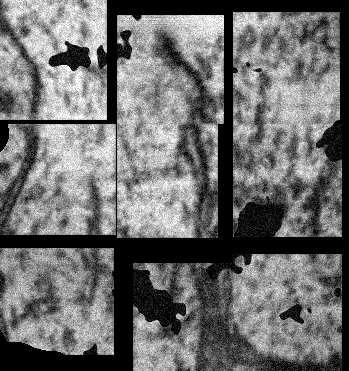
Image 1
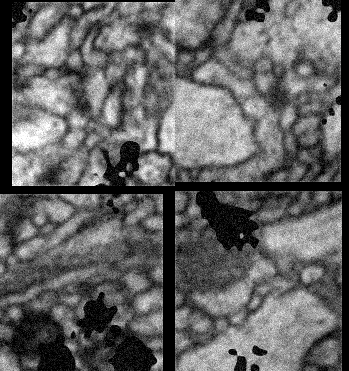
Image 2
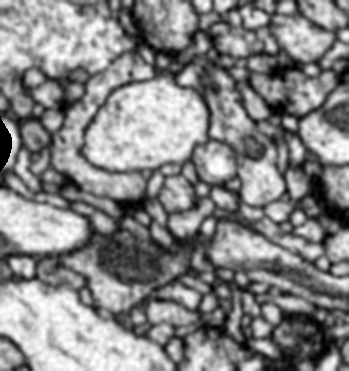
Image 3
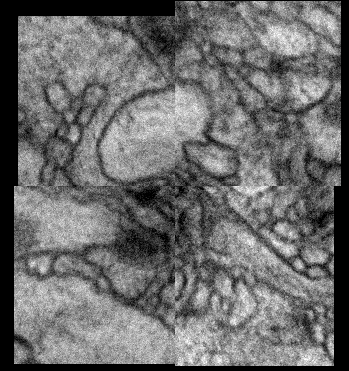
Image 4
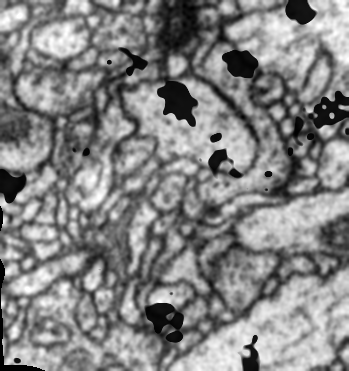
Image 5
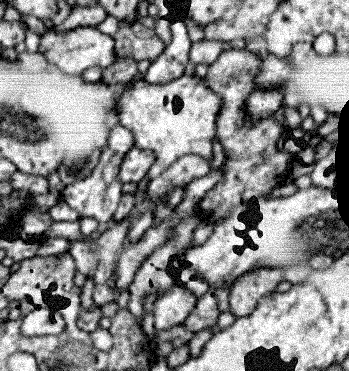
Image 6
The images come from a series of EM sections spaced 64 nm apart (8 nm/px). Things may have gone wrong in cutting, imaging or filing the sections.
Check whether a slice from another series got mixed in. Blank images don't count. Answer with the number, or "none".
1

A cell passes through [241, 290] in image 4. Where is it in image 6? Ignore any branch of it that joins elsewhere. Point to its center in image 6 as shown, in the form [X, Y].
[89, 319]

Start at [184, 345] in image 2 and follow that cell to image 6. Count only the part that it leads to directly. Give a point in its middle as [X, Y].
[179, 356]

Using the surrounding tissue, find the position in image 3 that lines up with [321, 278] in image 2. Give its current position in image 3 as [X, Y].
[11, 270]

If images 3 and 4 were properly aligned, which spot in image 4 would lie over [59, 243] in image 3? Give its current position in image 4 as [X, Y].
[76, 238]

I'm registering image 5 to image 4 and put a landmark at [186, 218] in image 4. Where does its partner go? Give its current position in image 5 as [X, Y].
[143, 237]

